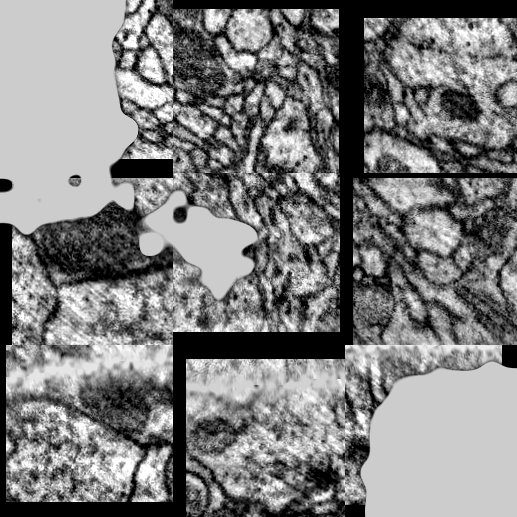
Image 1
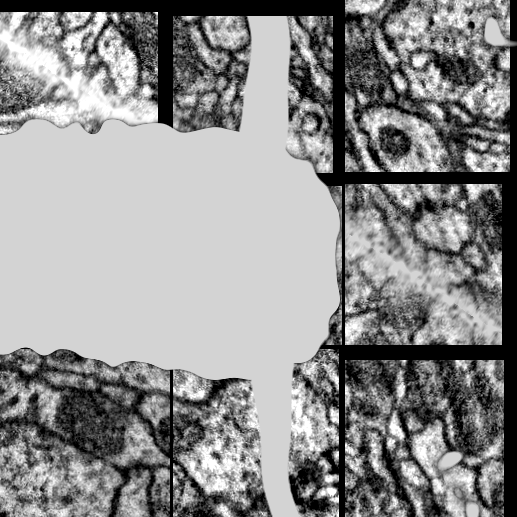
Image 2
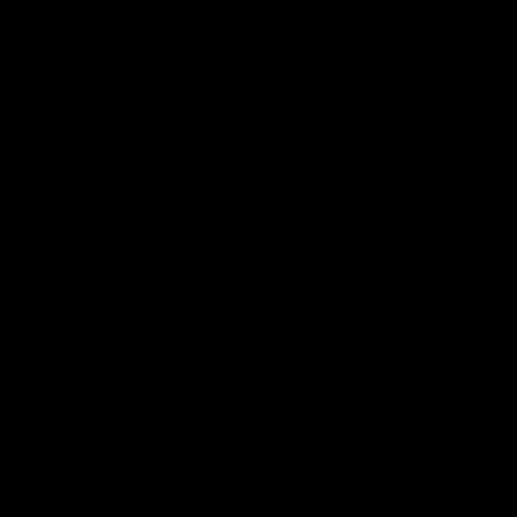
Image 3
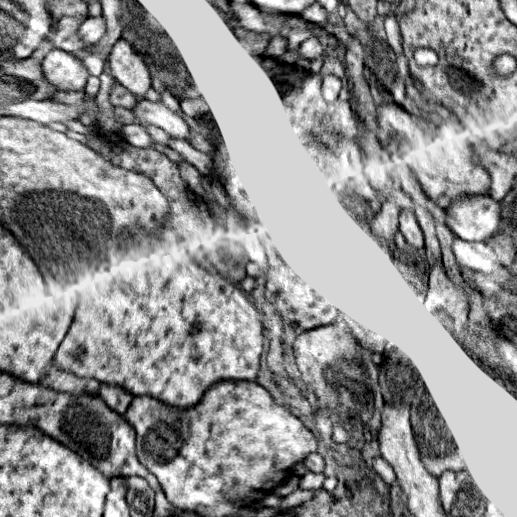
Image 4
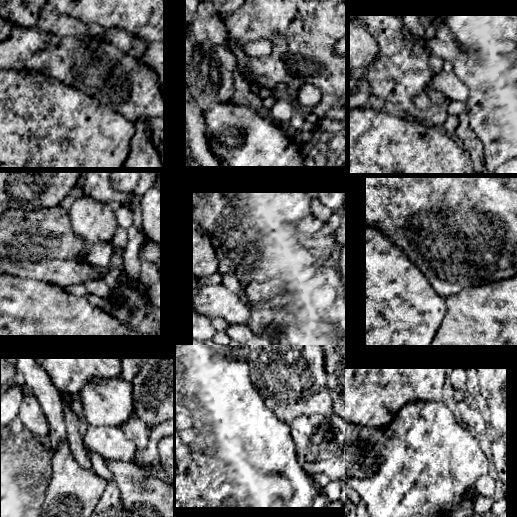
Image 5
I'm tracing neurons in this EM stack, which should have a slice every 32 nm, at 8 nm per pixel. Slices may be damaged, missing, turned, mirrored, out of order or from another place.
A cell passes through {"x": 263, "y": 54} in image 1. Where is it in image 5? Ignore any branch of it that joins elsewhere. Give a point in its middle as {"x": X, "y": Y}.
{"x": 309, "y": 226}

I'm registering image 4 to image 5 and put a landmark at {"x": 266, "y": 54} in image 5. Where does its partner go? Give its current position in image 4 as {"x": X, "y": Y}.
{"x": 434, "y": 65}

